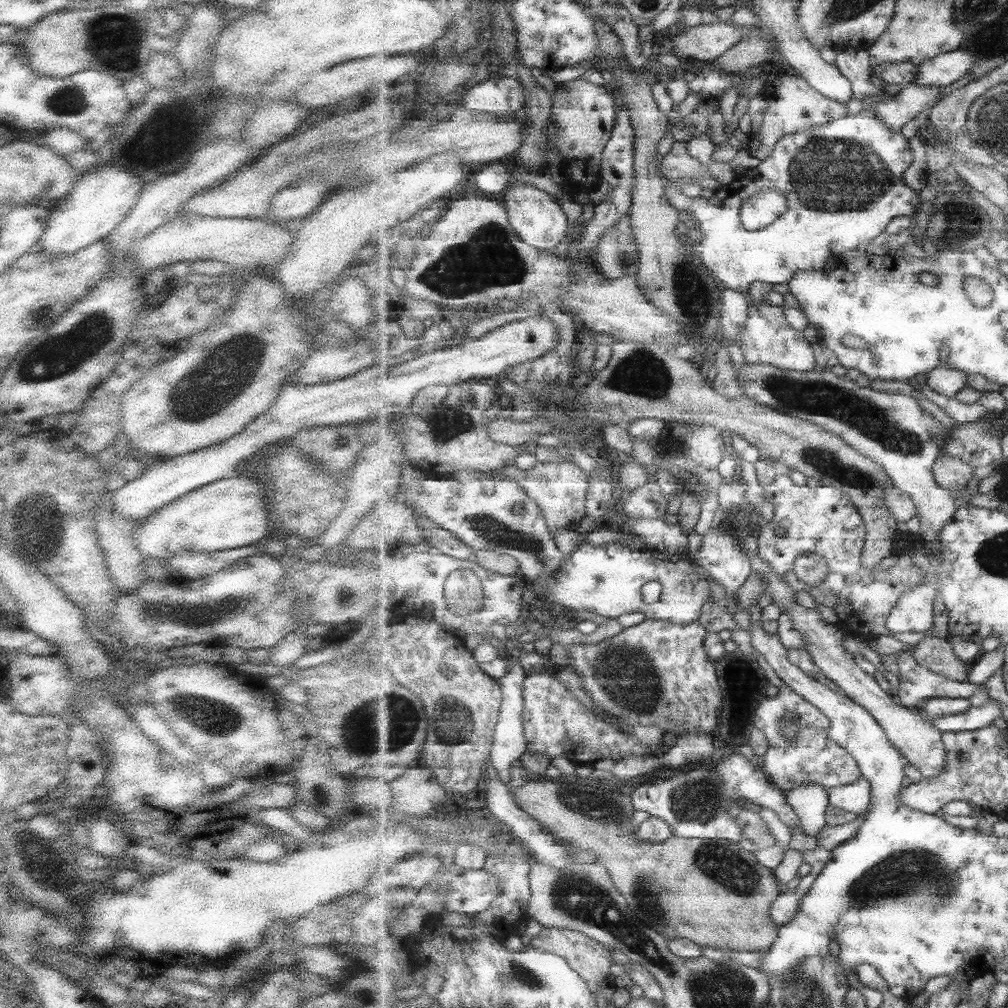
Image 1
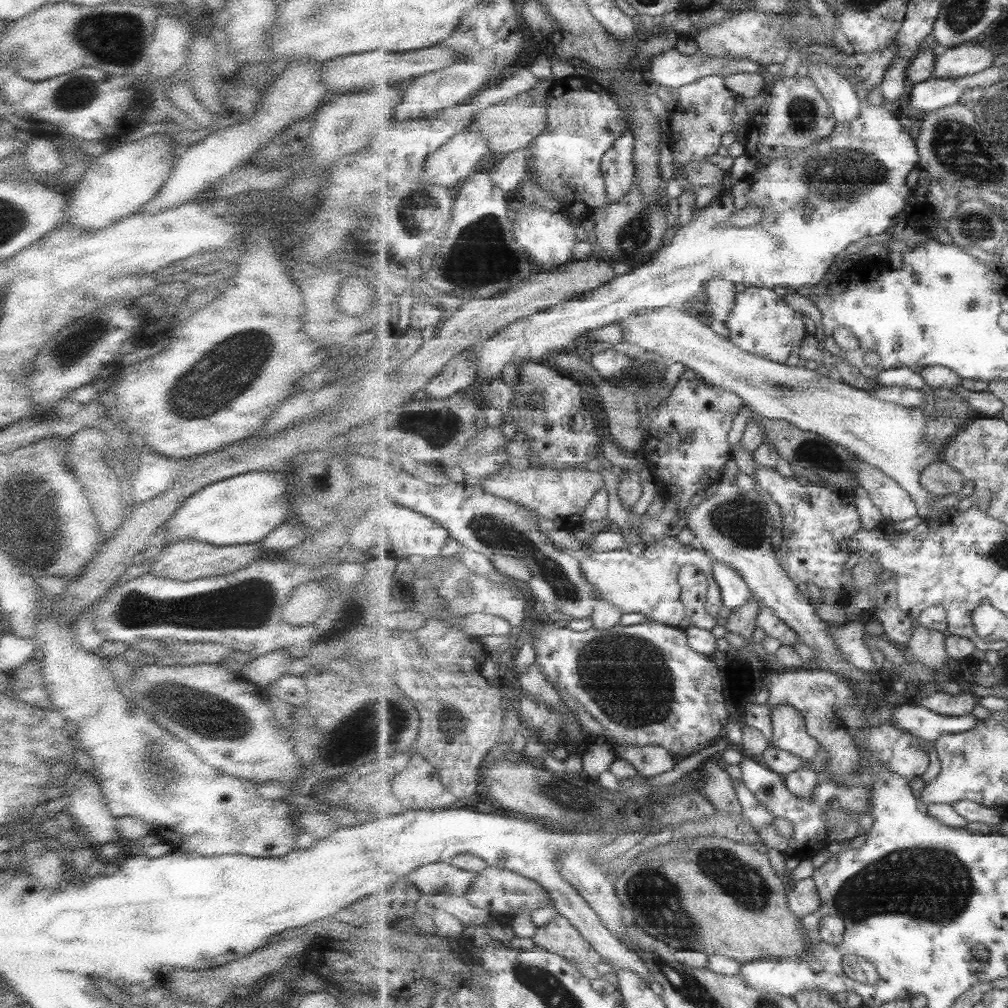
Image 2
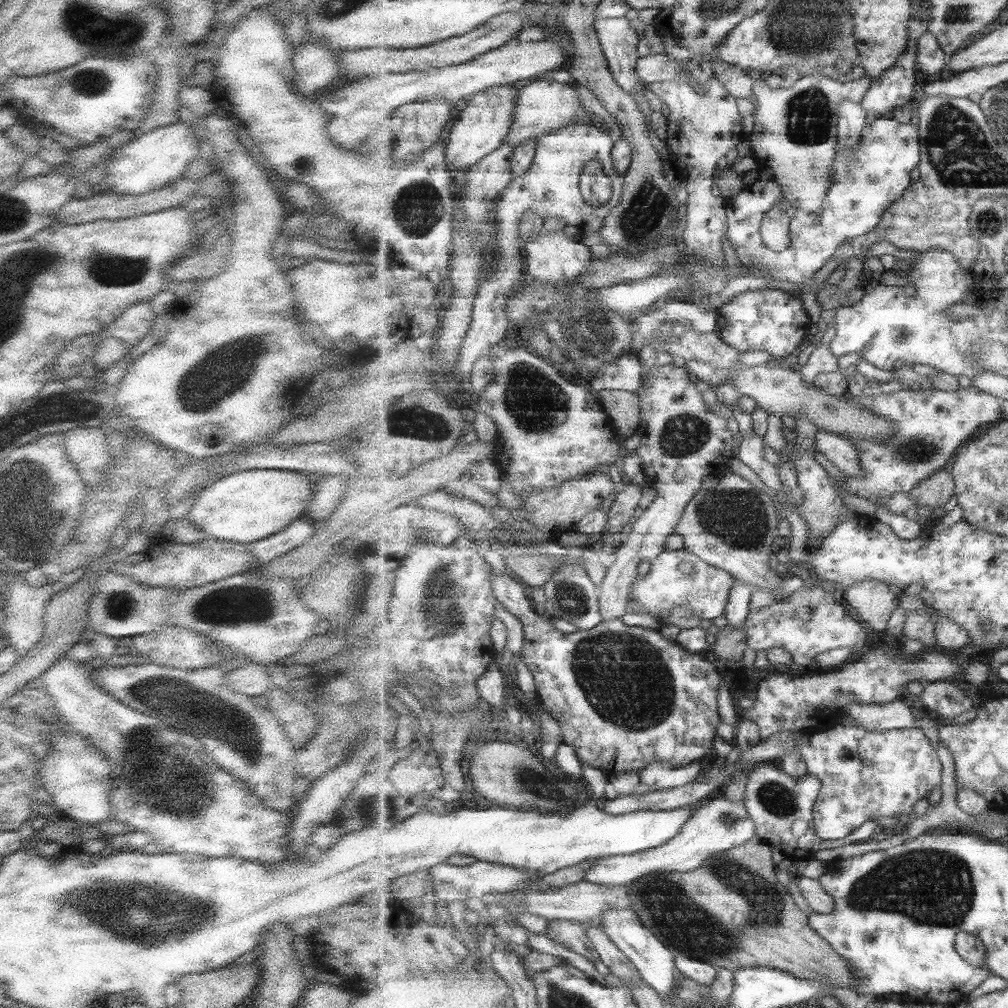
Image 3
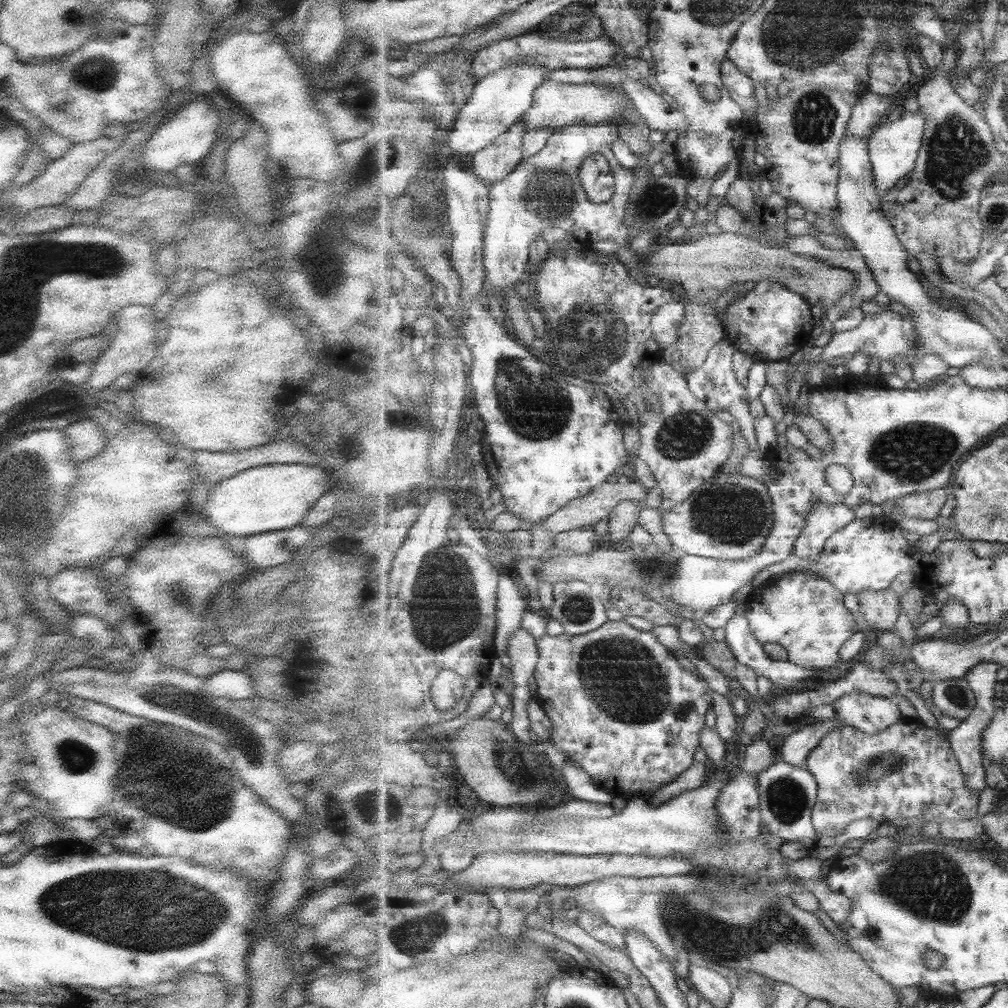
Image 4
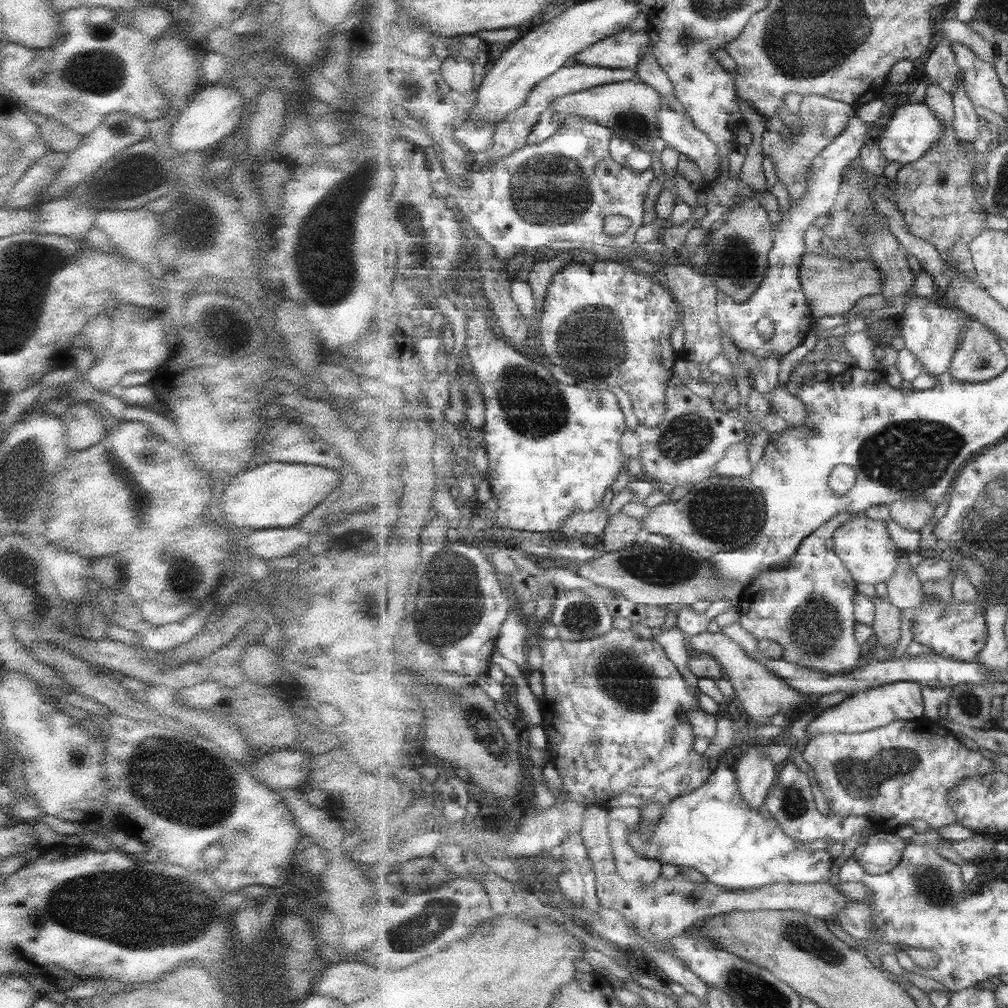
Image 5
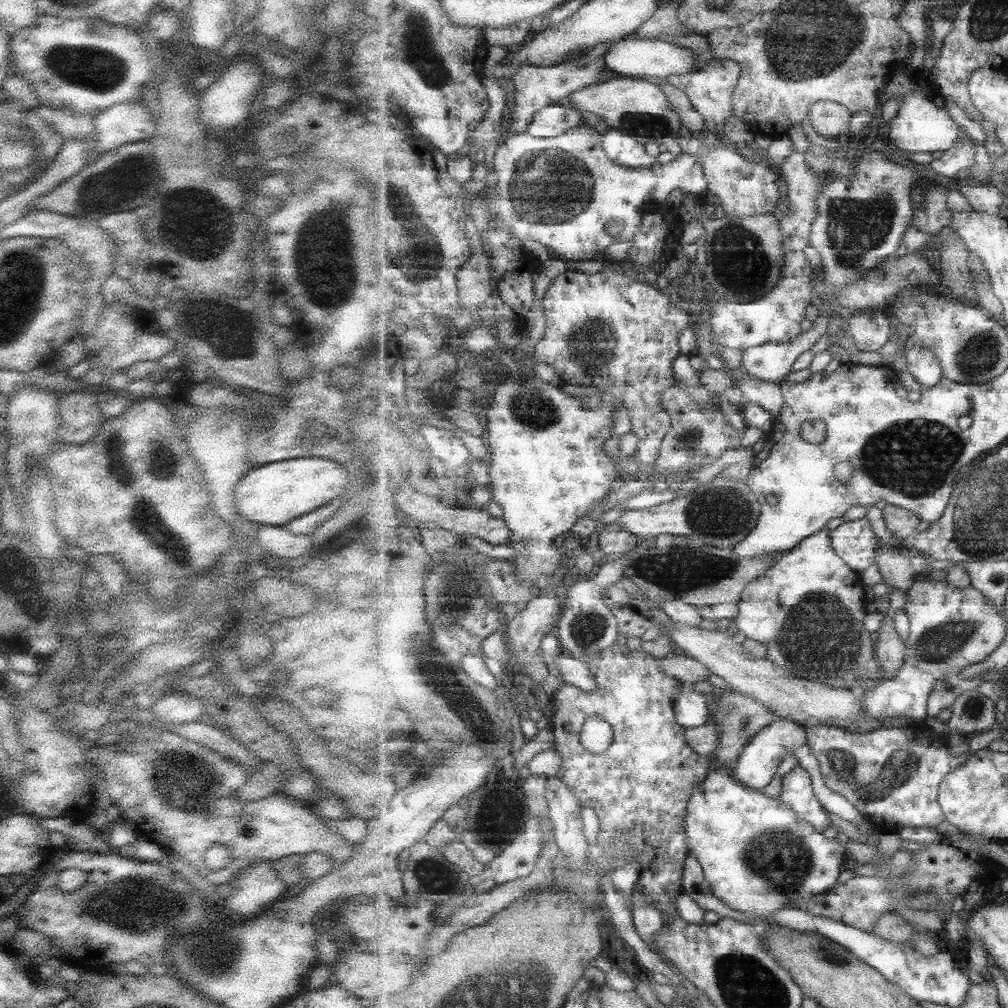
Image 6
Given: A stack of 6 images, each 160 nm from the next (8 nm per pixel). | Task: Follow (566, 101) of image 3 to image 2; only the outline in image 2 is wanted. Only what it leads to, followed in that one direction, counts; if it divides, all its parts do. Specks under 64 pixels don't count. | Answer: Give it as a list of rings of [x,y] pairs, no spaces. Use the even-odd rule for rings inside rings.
[[[527,93],[515,95],[509,100],[501,101],[499,104],[482,108],[475,114],[474,122],[469,126],[472,131],[477,131],[490,142],[490,152],[496,156],[506,155],[519,149],[527,149],[535,138],[546,131],[548,125],[548,100],[537,100]]]

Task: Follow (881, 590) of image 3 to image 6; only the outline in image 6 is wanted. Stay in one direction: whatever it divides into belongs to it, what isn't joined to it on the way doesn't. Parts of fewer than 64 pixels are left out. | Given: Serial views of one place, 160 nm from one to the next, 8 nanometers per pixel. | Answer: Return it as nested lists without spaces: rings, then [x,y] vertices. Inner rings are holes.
[[[890,610],[883,614],[878,632],[875,654],[886,674],[893,678],[906,663],[907,646],[895,628],[894,613]]]

